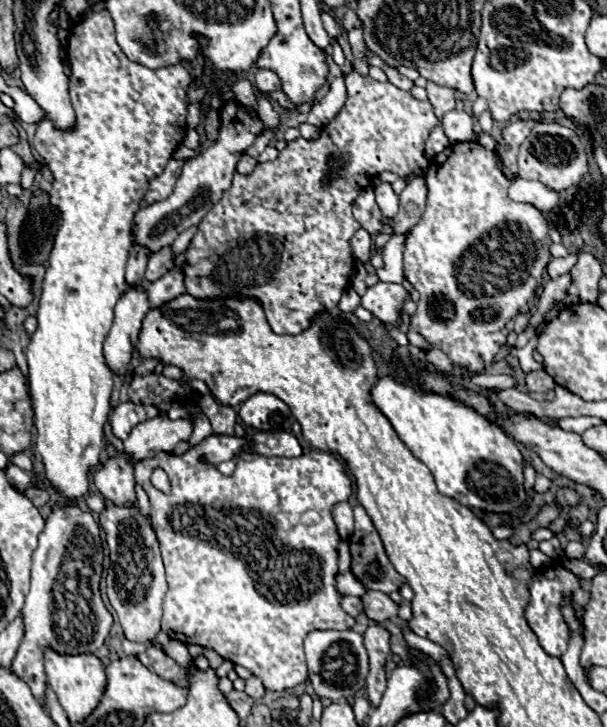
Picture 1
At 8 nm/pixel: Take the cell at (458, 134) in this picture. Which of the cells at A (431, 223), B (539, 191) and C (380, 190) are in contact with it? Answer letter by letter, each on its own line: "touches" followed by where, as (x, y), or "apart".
A: touches (461, 142)
B: apart
C: apart

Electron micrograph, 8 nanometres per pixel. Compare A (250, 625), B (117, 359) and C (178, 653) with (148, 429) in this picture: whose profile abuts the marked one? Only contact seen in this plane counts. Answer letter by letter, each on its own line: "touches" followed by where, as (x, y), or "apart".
A: touches (152, 454)
B: apart
C: apart

